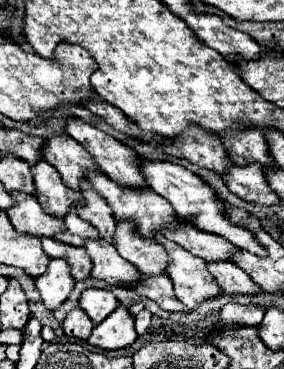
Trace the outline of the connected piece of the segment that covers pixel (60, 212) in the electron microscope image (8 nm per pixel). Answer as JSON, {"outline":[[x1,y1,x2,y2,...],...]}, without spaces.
{"outline":[[39,162,31,168,31,172,35,178,39,204,43,206,43,210,47,210,47,214,55,218,65,218,73,206,81,204,81,194,65,186,59,178,59,172,51,164]]}

